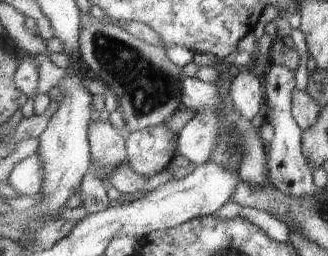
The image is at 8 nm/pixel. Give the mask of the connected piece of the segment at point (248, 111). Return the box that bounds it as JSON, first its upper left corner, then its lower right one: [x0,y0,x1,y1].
[230,69,265,121]

